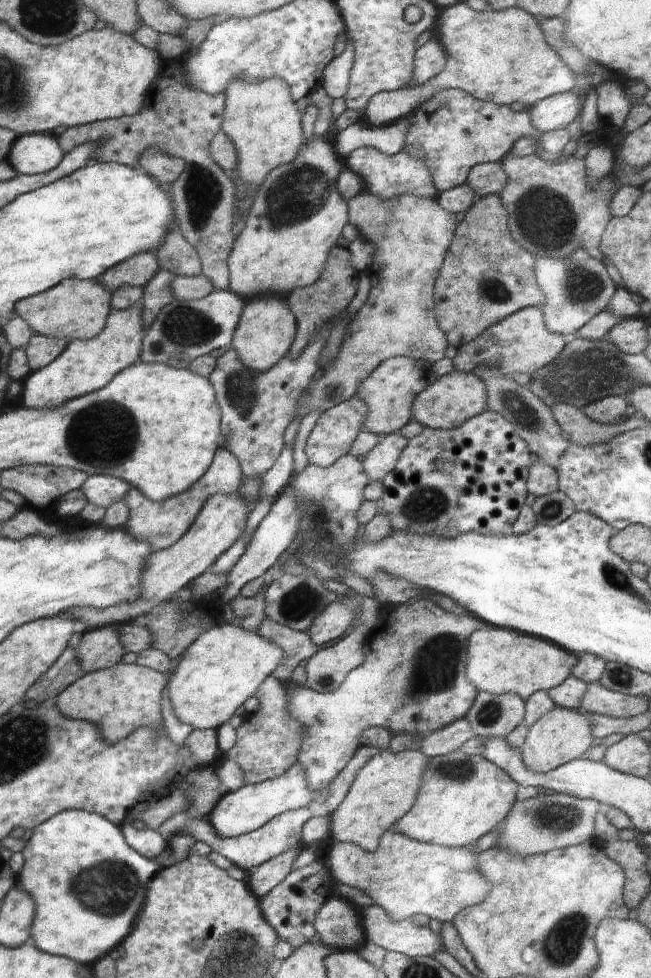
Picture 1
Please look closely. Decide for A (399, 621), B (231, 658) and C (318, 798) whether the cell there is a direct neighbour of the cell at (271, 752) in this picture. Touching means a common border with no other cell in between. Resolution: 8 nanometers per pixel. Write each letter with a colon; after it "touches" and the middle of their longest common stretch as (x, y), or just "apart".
A: touches (298, 720)
B: touches (261, 683)
C: touches (271, 778)

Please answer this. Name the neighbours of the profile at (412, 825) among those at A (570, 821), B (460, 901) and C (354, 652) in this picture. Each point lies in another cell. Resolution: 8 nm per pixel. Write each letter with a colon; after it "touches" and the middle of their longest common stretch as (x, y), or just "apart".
A: touches (506, 814)
B: touches (428, 841)
C: apart

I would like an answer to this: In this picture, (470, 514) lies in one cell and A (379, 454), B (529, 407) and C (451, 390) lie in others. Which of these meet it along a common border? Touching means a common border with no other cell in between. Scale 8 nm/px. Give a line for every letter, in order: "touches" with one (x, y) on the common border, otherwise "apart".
A: touches (395, 461)
B: touches (512, 424)
C: touches (456, 426)

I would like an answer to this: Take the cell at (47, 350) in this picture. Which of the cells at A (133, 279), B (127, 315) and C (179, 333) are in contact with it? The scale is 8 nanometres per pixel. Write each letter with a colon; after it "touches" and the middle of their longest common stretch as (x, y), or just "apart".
A: apart
B: touches (54, 359)
C: apart

